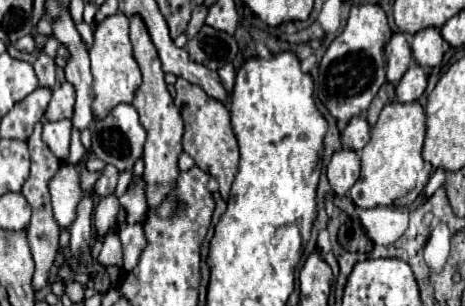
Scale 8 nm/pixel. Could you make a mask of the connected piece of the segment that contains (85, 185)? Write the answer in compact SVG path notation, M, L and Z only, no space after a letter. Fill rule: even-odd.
M83 157L83 161L81 161L81 167L83 167L83 177L81 177L81 188L84 192L89 193L91 195L94 194L94 185L97 181L97 177L101 176L102 171L98 171L95 173L91 173L85 169L85 157Z

